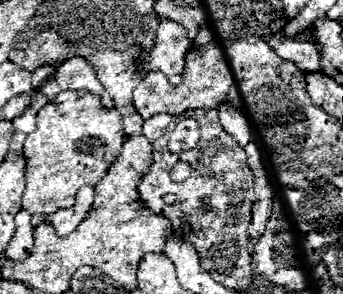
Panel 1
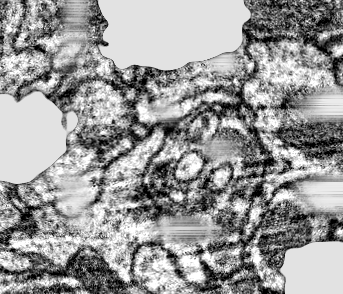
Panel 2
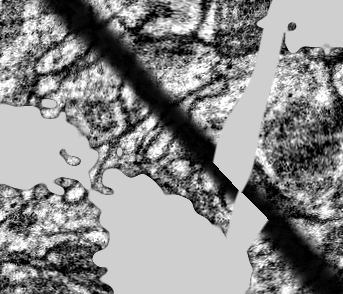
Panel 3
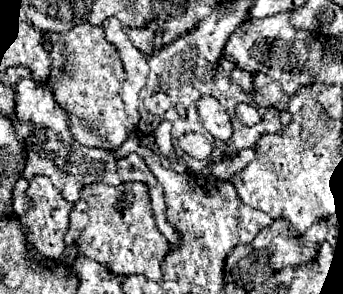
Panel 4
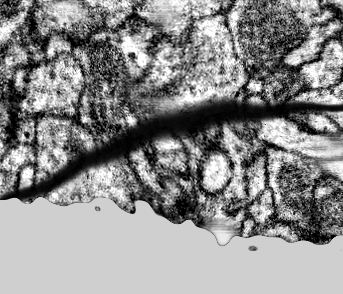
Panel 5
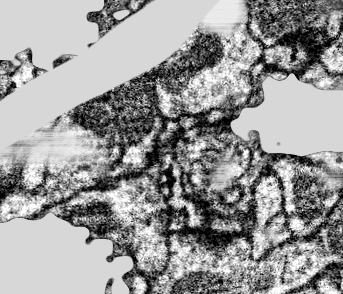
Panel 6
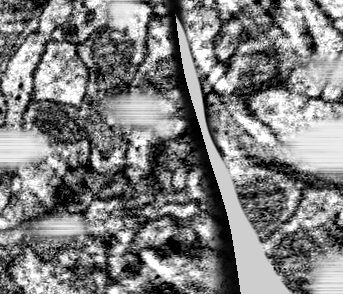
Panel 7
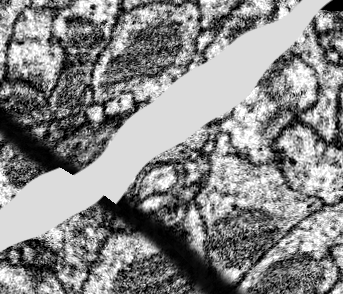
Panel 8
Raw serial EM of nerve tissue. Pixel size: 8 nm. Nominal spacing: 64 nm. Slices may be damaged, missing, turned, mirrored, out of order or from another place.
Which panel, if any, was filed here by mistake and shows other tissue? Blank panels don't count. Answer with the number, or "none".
none

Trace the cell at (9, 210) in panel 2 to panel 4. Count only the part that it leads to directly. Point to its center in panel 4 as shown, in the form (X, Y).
(100, 293)

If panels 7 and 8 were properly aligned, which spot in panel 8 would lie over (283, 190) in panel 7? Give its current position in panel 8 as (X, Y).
(270, 227)

